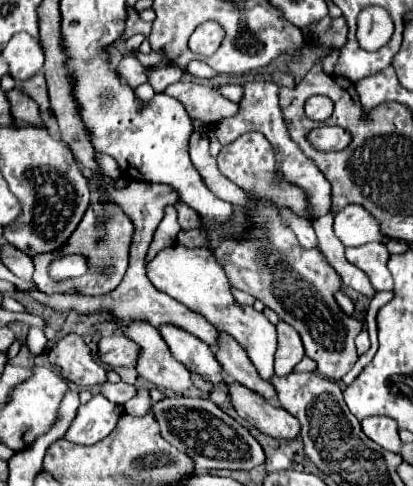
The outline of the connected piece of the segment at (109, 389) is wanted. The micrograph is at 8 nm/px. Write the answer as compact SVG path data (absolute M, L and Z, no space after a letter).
M103 382L103 384L99 386L99 390L101 390L101 394L103 394L105 398L109 398L109 402L113 402L113 404L117 404L117 406L123 406L123 404L129 402L131 398L135 398L135 394L137 394L137 388L131 386L131 384L127 384L127 382L117 382L117 384L113 384L113 382Z

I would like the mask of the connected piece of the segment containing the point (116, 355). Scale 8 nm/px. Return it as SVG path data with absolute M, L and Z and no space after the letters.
M113 334L107 338L101 338L99 342L99 358L107 362L109 366L135 366L137 362L137 344L129 342L125 334Z

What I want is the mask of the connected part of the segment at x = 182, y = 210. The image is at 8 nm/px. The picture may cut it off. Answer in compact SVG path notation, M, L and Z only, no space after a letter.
M181 201L175 204L177 210L178 223L181 229L189 230L199 227L199 216L198 214L189 206Z

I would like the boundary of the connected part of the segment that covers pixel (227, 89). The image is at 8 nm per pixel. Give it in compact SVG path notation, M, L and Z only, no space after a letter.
M223 84L219 88L215 88L223 98L231 100L231 102L239 102L241 96L243 96L243 90L239 86L233 86L233 84Z

